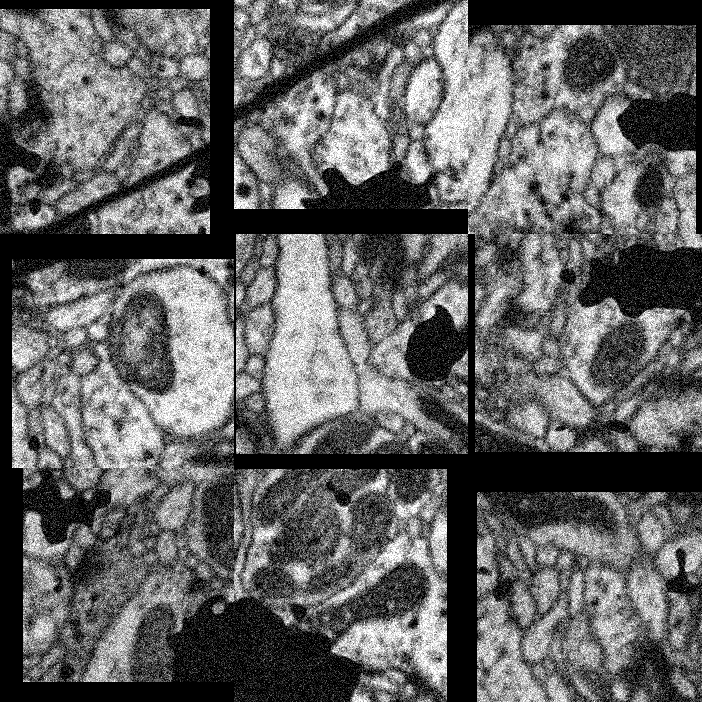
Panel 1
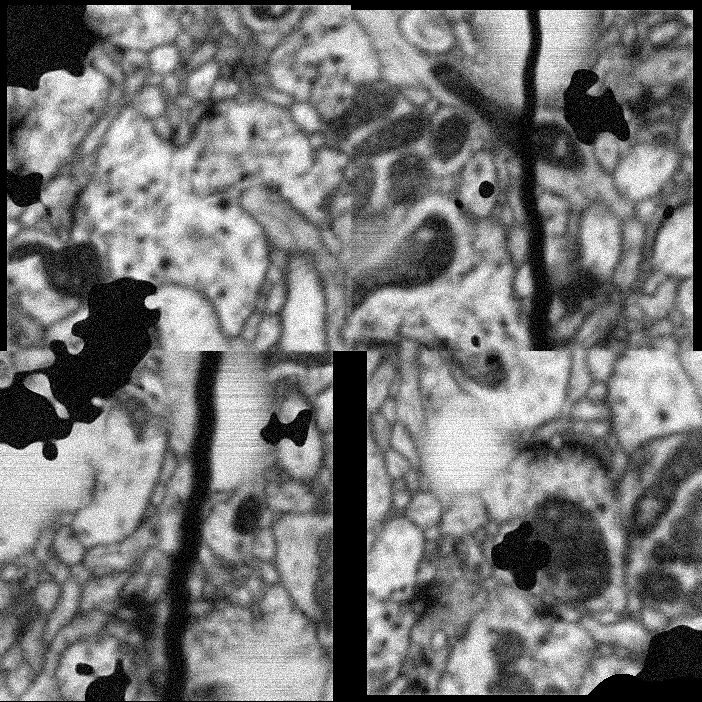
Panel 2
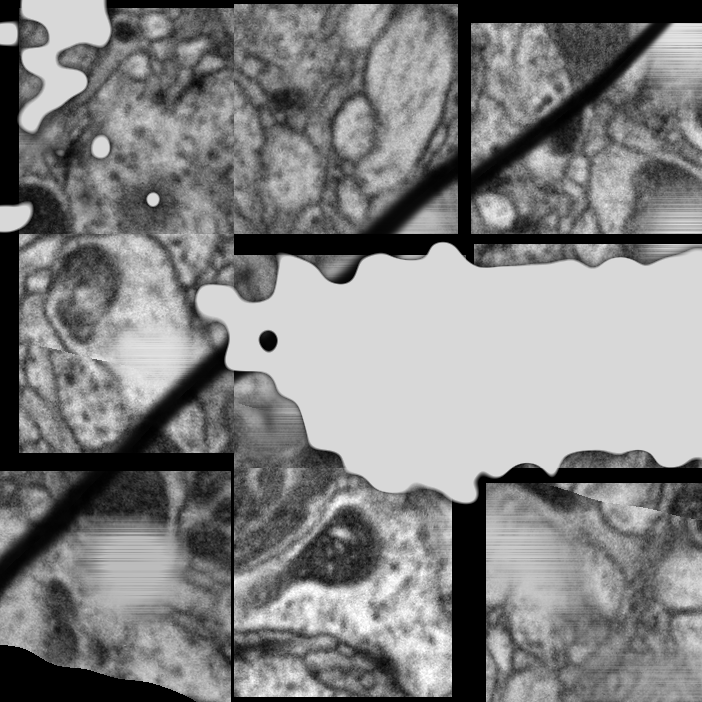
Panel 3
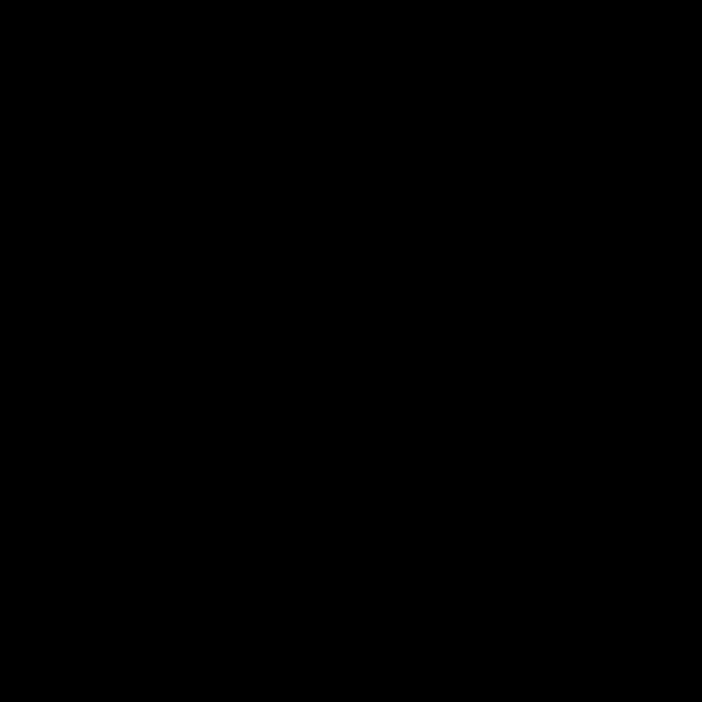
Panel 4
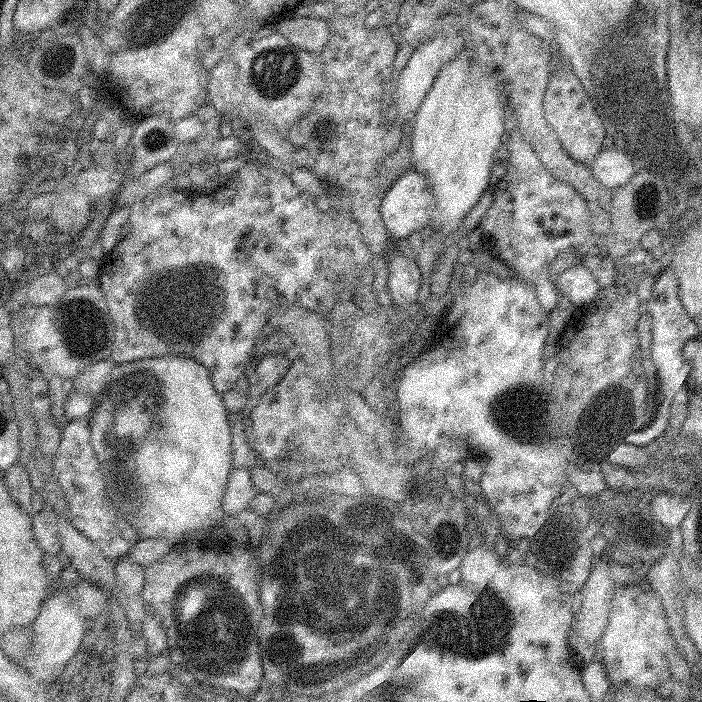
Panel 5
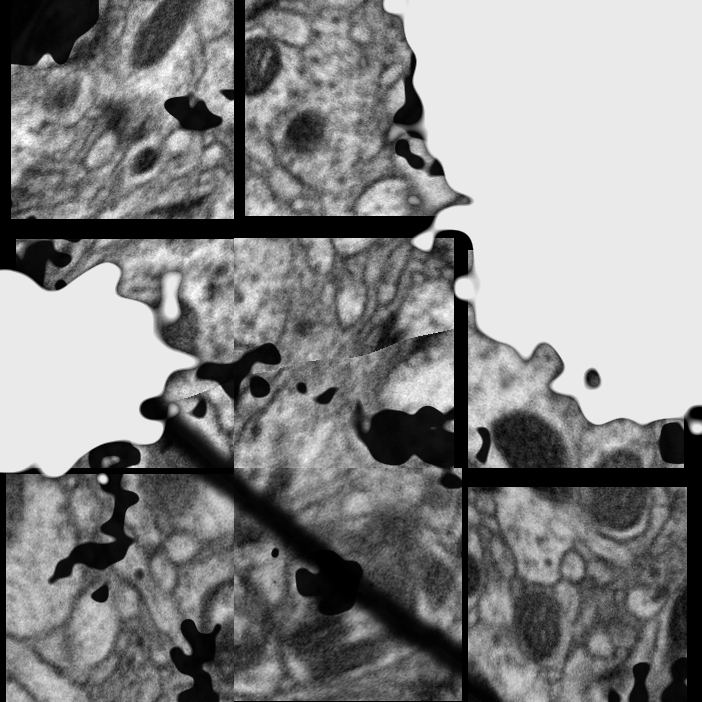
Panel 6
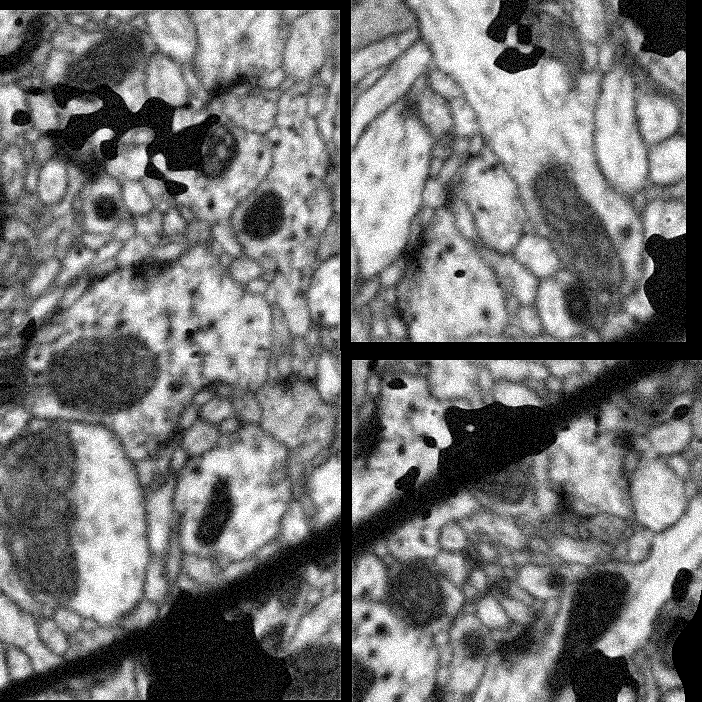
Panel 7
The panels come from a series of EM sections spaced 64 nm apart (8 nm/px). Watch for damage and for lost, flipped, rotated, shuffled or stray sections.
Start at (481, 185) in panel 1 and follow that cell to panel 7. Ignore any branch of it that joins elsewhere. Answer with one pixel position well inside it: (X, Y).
(384, 174)

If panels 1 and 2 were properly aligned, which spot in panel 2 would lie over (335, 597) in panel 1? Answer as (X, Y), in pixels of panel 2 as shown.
(355, 265)

